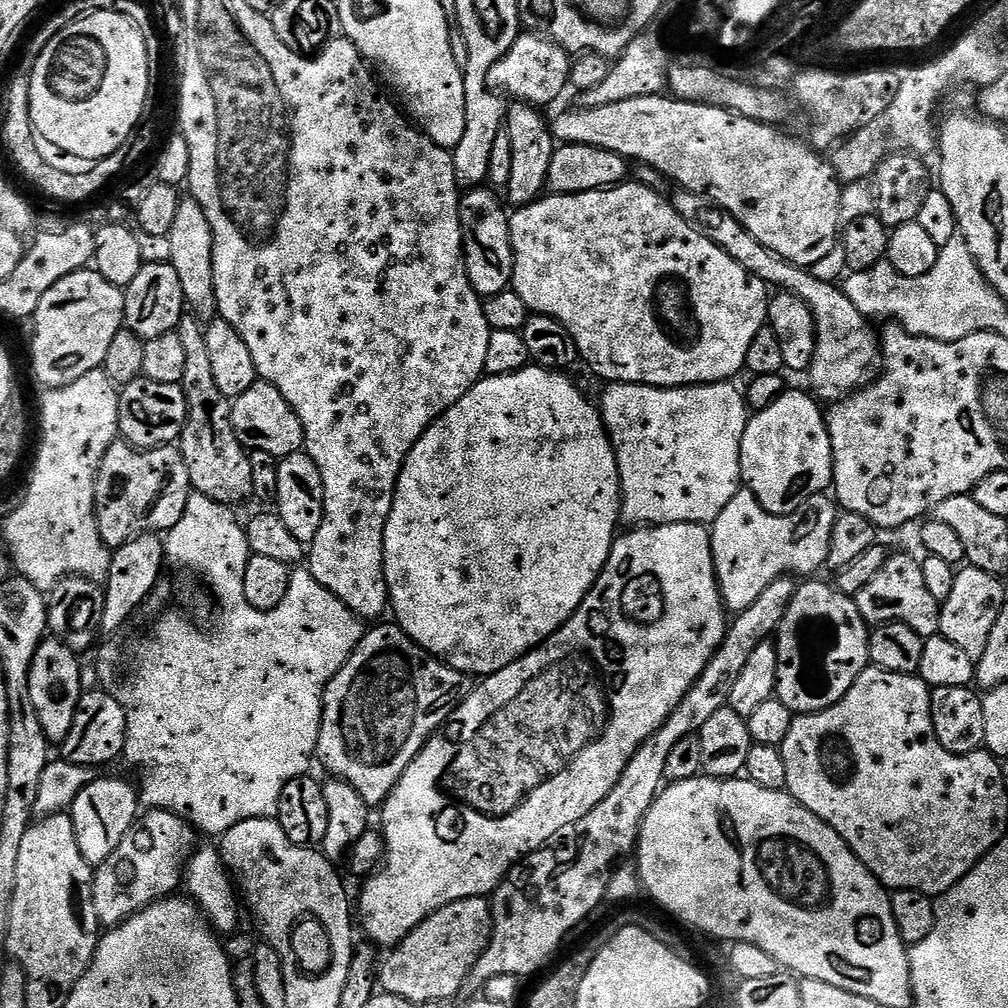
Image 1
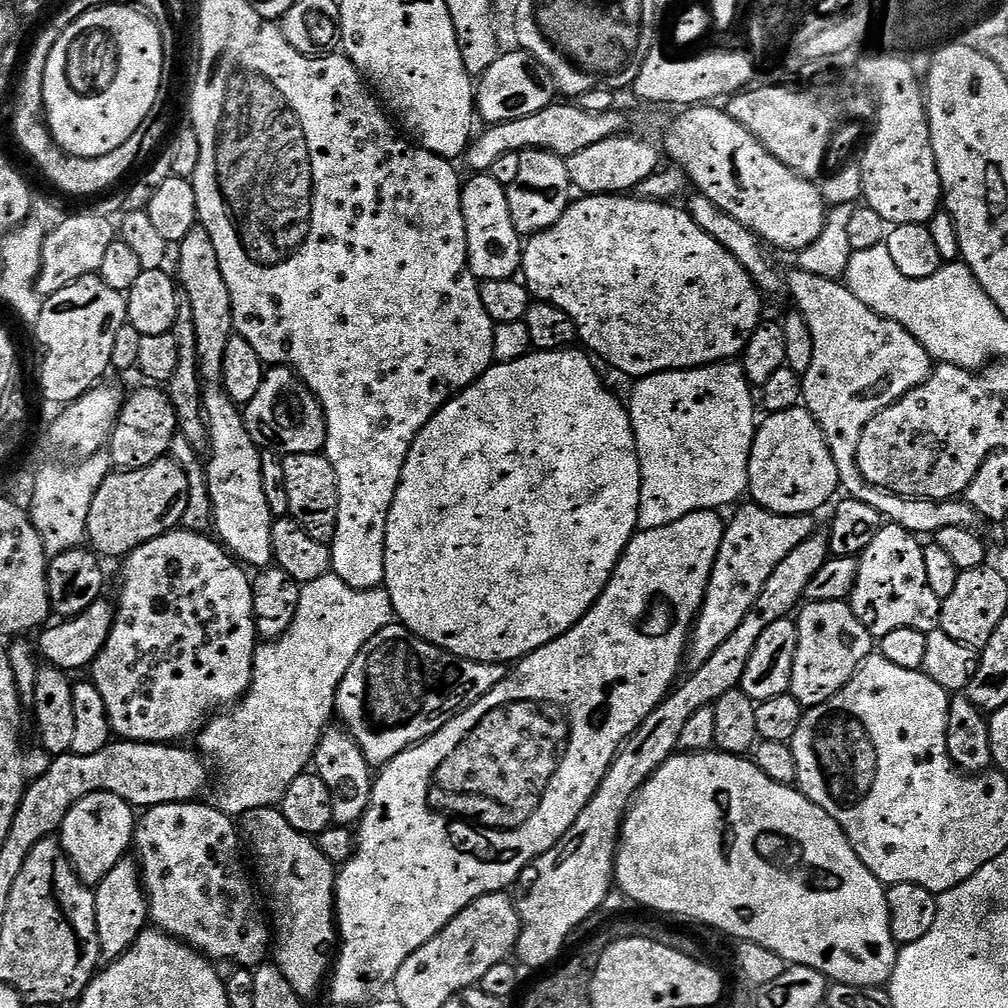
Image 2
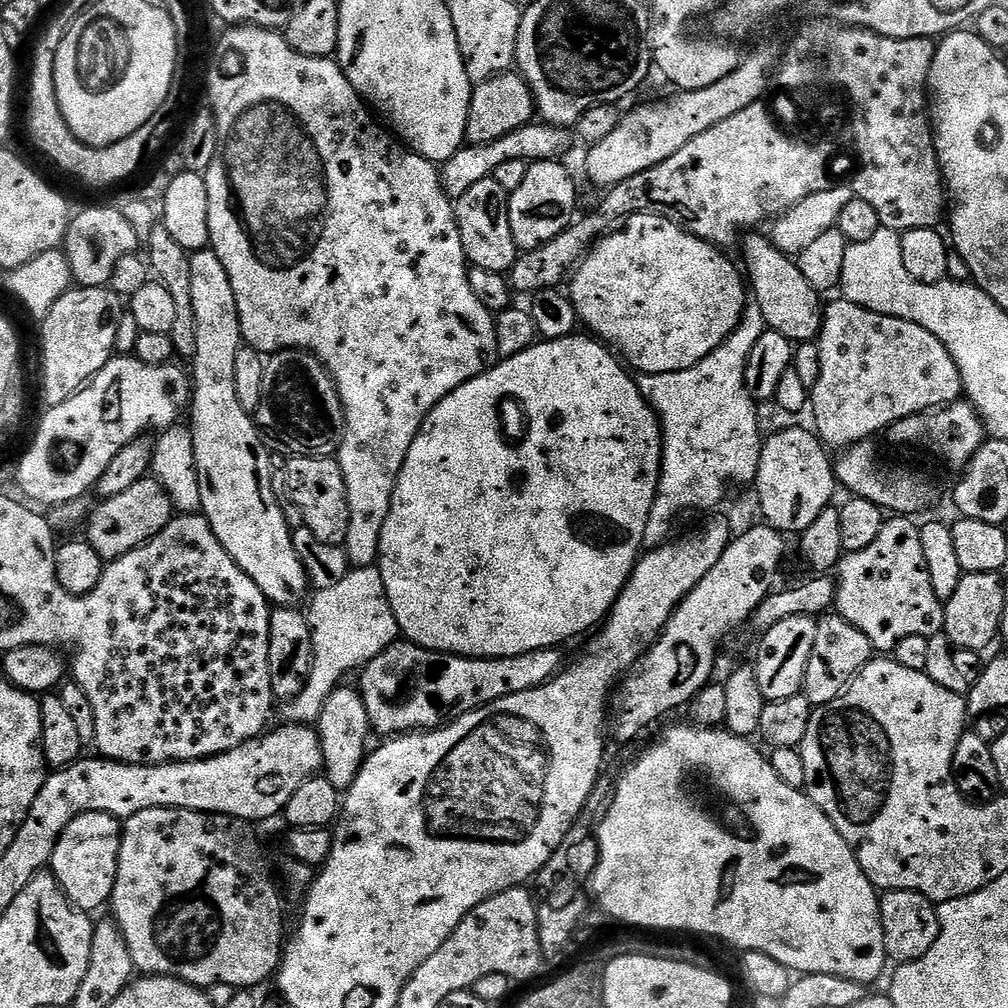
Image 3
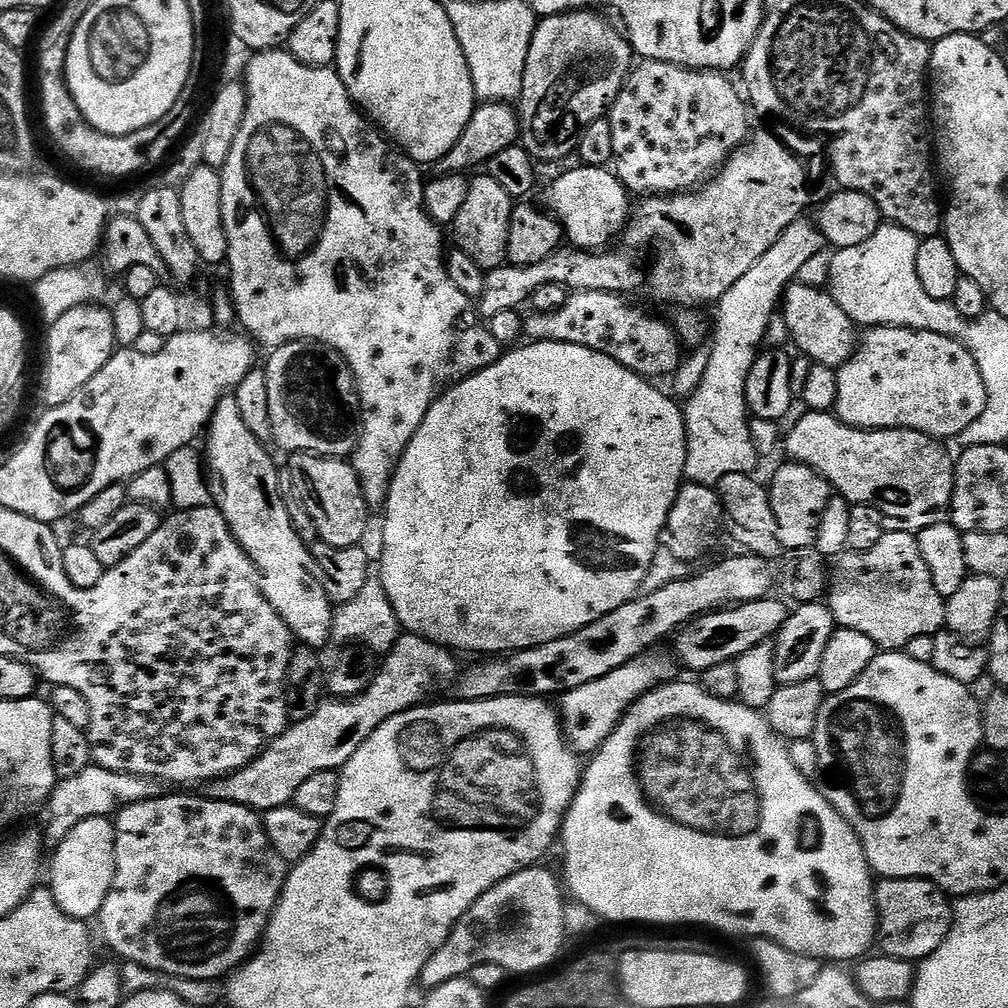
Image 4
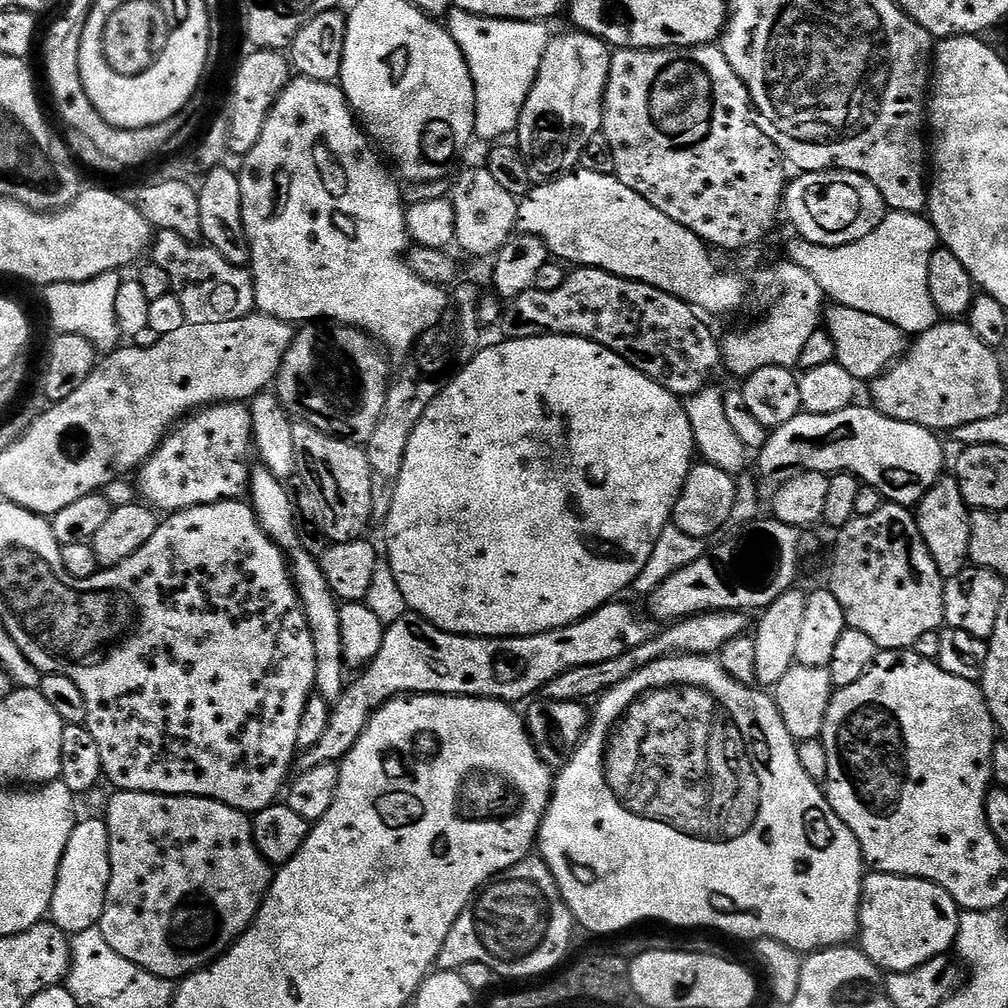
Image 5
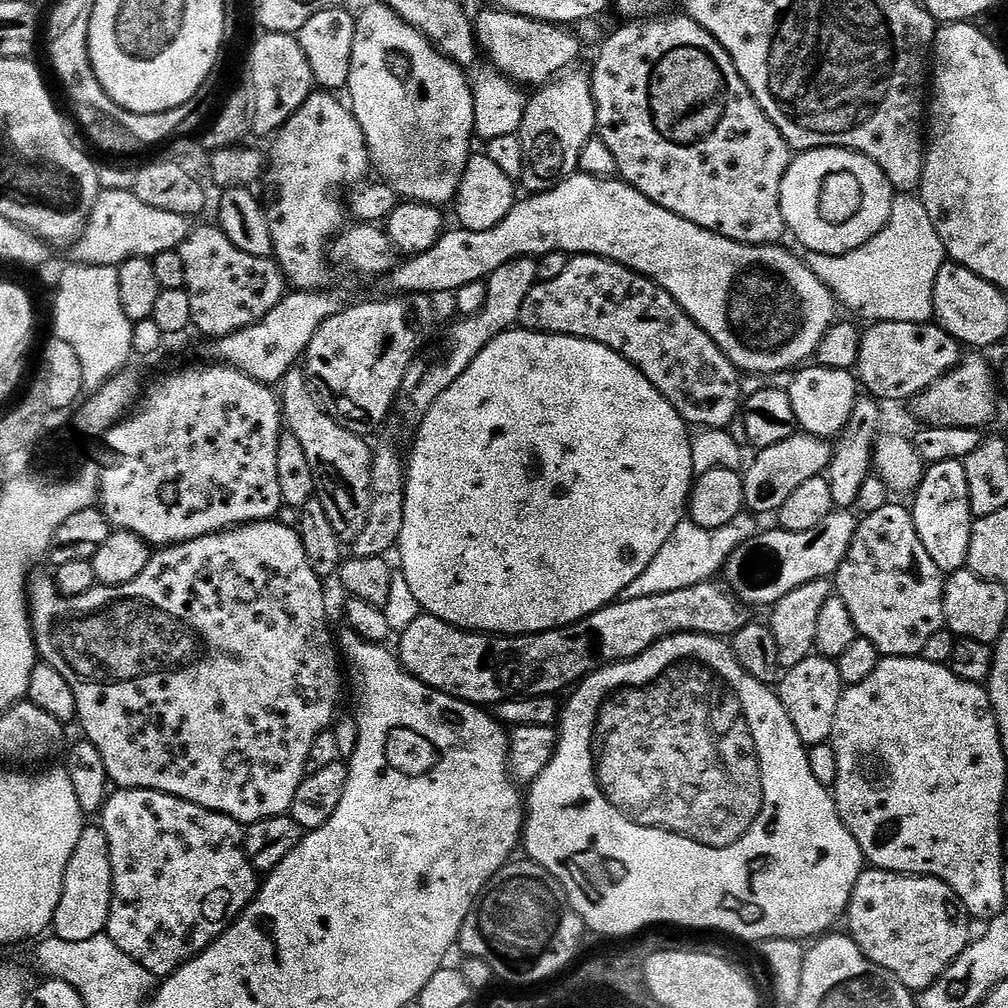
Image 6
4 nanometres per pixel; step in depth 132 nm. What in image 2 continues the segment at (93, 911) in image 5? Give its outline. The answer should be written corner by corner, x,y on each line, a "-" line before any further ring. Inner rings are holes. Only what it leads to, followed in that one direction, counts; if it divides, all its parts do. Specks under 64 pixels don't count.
91,792
69,810
60,823
58,839
82,883
100,884
116,863
129,855
137,823
138,816
132,805
109,792

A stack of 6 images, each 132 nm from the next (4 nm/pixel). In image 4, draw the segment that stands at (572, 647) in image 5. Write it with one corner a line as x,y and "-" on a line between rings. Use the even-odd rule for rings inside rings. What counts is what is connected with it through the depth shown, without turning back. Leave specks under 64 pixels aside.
397,635
391,652
383,657
384,665
381,668
379,665
378,671
372,677
372,683
365,692
351,698
325,699
314,710
314,714
310,714
310,718
289,723
283,734
274,738
271,744
243,770
209,783
207,795
213,800
228,800
231,804
241,804
261,814
291,805
296,799
298,786
302,786
306,778
319,772
336,772
343,769
344,764
350,762
350,758
354,758
362,742
366,742
366,738
370,738
374,730
378,730
378,726
382,726
390,717
396,716
399,712
407,712
409,708
417,707
425,699
423,696
435,684
448,679
451,681
457,675
456,660
452,656
455,655
443,644
435,644
434,641
427,640
424,636

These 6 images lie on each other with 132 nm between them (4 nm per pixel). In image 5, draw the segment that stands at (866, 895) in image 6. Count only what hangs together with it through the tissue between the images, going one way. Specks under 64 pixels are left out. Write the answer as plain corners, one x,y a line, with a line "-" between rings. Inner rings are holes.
869,871
860,891
858,944
876,967
885,973
913,972
934,958
951,953
956,943
962,909
942,886
913,876
895,876
889,872

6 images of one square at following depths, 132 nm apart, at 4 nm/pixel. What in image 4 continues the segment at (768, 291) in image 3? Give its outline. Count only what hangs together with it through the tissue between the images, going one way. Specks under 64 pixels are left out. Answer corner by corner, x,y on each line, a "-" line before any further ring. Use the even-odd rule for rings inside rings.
799,282
791,283
782,296
782,312
784,308
784,320
786,326
803,357
810,359
821,367
839,368
845,361
851,359
855,353
858,334
855,333
855,321
842,310
837,300
829,291
821,288
810,287

